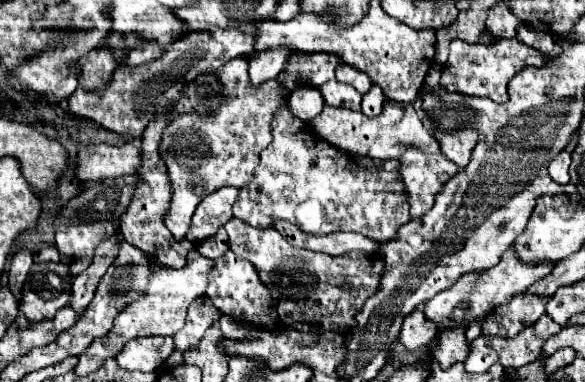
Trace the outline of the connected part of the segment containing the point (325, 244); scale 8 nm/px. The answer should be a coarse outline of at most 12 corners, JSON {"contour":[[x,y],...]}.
{"contour":[[288,221],[274,227],[292,245],[332,257],[376,253],[380,241],[362,233],[306,235]]}

